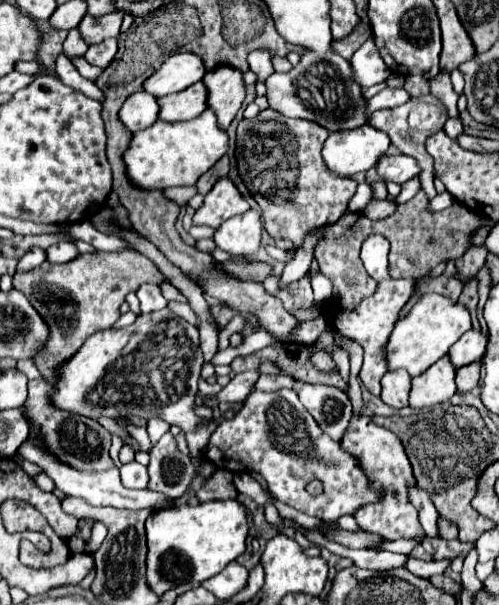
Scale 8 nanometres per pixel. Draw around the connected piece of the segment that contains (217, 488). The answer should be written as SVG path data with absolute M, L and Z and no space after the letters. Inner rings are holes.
M217 470L217 472L215 472L215 482L211 482L211 486L205 486L203 490L199 490L199 494L197 494L199 502L237 498L237 490L233 488L233 484L227 486L227 484L223 482L225 476L231 476L231 472L227 472L227 470Z

